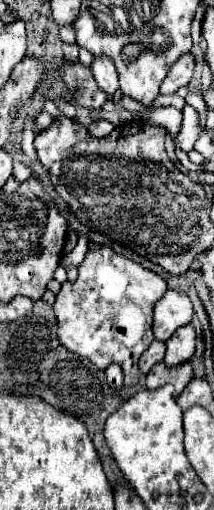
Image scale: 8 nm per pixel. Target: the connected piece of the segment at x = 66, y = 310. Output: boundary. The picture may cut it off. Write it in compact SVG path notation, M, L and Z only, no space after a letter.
M97 245L93 251L89 251L79 265L79 277L75 281L65 281L61 291L55 299L55 315L59 321L59 341L73 353L85 355L95 363L99 369L107 369L109 363L119 363L123 367L125 385L135 385L141 377L139 371L139 355L151 345L153 333L151 333L151 321L153 321L153 305L163 297L167 291L167 281L153 273L151 269L145 269L143 265L123 257L121 253L115 253L109 245Z

